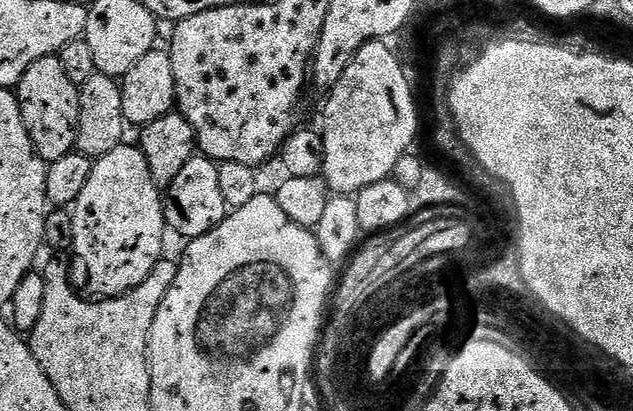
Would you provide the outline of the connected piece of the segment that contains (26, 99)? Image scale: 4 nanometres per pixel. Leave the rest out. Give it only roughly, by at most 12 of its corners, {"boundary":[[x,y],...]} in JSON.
{"boundary":[[58,55],[19,80],[25,130],[42,160],[76,151],[80,85]]}

